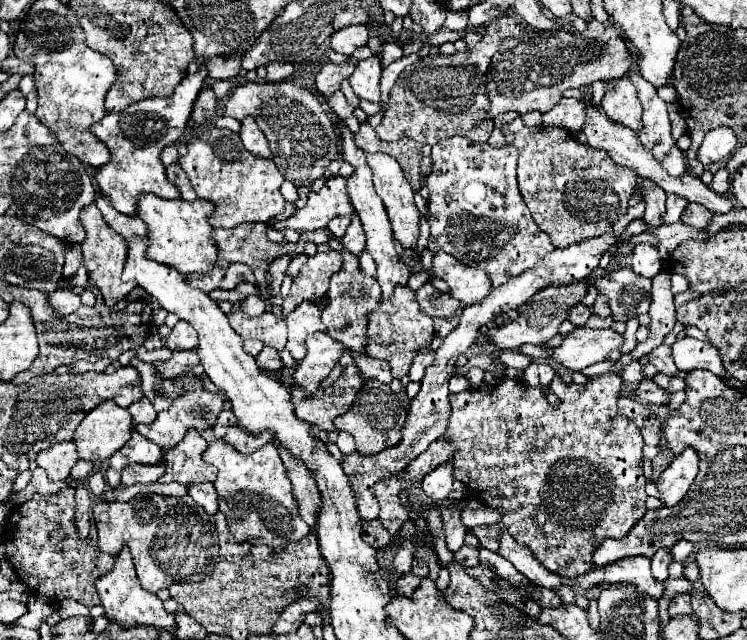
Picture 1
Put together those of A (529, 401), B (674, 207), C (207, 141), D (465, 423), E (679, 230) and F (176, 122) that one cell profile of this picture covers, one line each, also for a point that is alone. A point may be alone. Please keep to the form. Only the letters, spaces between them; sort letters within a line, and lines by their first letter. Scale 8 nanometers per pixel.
A D
B
C
E
F

